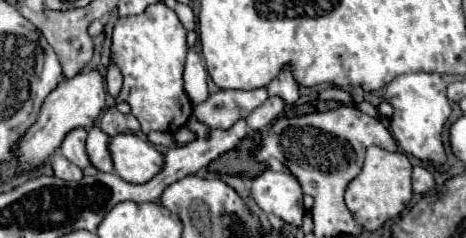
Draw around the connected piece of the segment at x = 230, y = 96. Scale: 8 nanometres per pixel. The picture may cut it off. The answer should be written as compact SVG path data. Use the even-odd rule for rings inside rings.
M266 89L252 91L216 91L204 103L194 105L194 115L210 129L228 131L236 121L246 119L256 107L268 99Z

